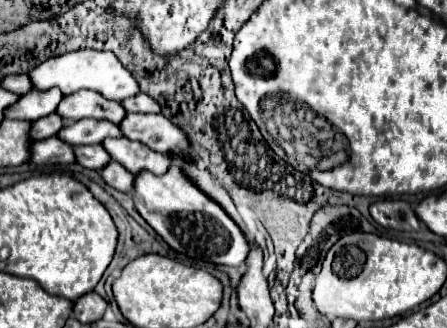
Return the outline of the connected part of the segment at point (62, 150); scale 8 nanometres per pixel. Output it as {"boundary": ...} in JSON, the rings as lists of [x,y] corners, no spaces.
{"boundary":[[[46,138],[32,144],[32,164],[74,164],[74,148],[60,138]]]}

